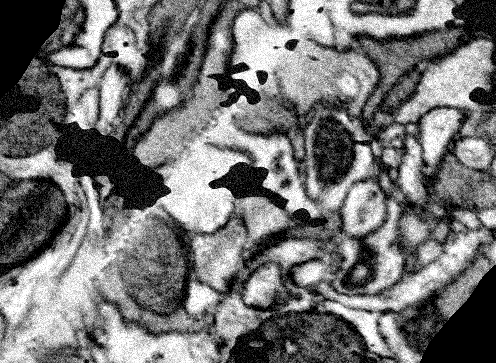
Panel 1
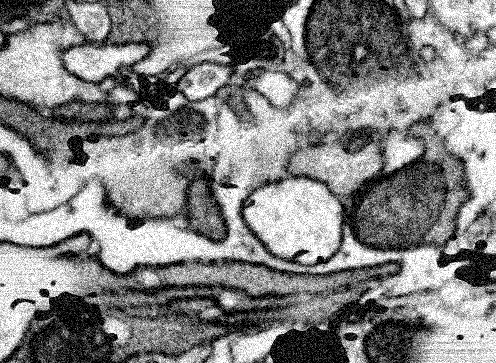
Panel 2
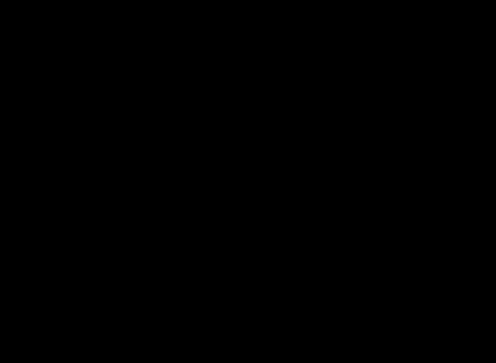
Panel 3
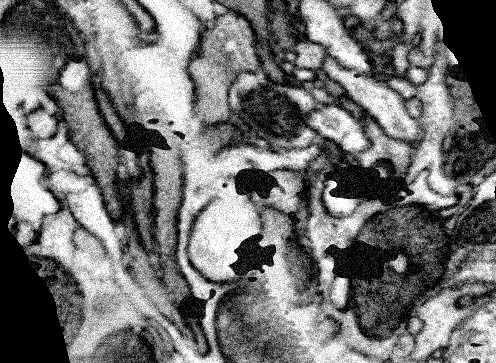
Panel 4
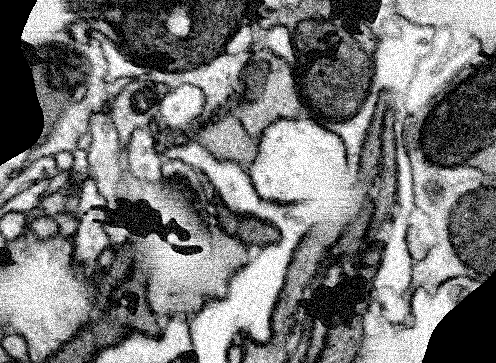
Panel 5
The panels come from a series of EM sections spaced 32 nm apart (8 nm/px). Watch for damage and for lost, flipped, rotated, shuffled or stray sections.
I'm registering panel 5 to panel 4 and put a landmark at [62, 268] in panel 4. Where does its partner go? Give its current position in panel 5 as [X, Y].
[449, 242]

